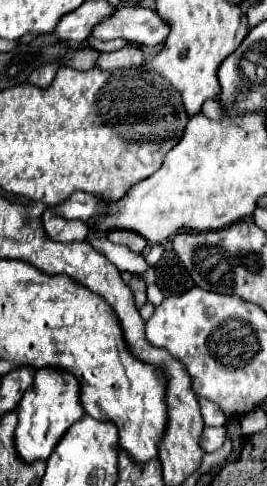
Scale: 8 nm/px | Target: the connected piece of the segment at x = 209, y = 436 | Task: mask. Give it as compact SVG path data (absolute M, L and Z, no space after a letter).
M205 428L201 436L201 446L205 452L215 452L225 444L225 428Z

